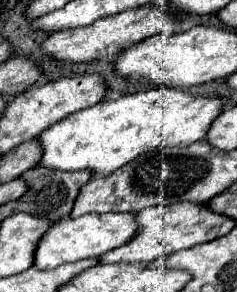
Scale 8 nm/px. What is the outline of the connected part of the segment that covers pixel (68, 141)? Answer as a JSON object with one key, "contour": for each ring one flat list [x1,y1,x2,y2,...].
{"contour":[[168,86,94,104,66,116,36,138,42,148,42,158,36,162,36,168,112,174,148,150,156,150,160,146,190,146,192,142,202,140,212,120,220,114,220,106,220,98,194,98]]}

